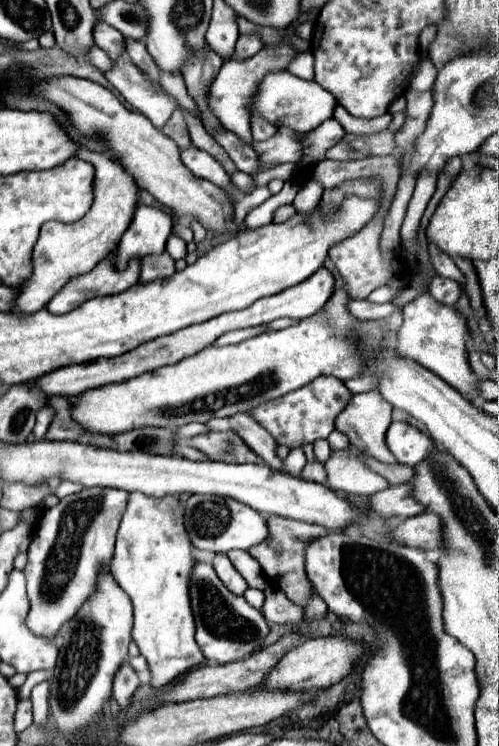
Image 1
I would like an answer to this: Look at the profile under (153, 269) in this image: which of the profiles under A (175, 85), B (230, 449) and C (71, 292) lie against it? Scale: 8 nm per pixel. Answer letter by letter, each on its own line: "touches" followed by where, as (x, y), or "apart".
A: apart
B: apart
C: touches (139, 270)

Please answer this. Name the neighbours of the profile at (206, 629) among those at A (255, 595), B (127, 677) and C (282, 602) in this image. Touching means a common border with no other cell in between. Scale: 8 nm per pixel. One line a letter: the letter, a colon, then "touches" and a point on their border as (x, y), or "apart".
A: touches (249, 604)
B: apart
C: touches (263, 616)

